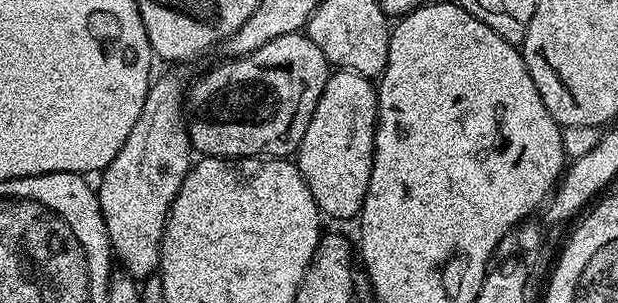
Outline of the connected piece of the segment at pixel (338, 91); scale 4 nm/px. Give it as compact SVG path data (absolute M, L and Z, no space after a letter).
M334 70L330 74L327 85L323 89L323 93L319 97L319 101L315 105L315 113L311 117L311 121L307 125L307 133L303 133L303 141L297 146L295 152L295 162L297 168L301 171L306 185L311 189L311 197L315 197L317 207L320 209L322 216L333 219L353 219L356 220L360 216L363 209L363 201L367 197L367 185L371 181L371 169L373 168L373 142L377 136L377 88L366 76L355 73L354 71Z

